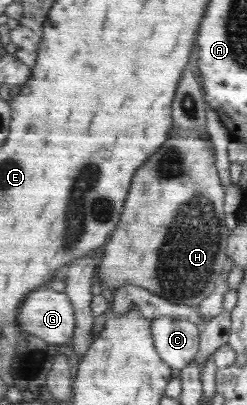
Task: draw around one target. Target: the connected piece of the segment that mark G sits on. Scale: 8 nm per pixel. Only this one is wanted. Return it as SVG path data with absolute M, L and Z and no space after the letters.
M48 285L29 294L19 309L21 332L59 345L70 343L75 335L76 311L71 298Z

